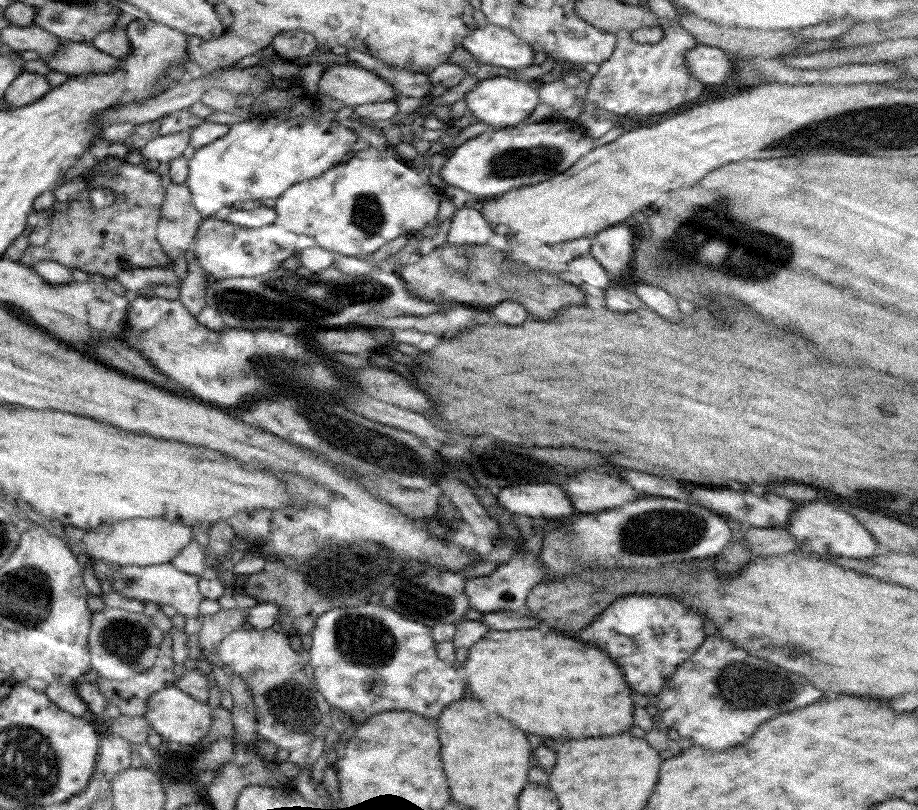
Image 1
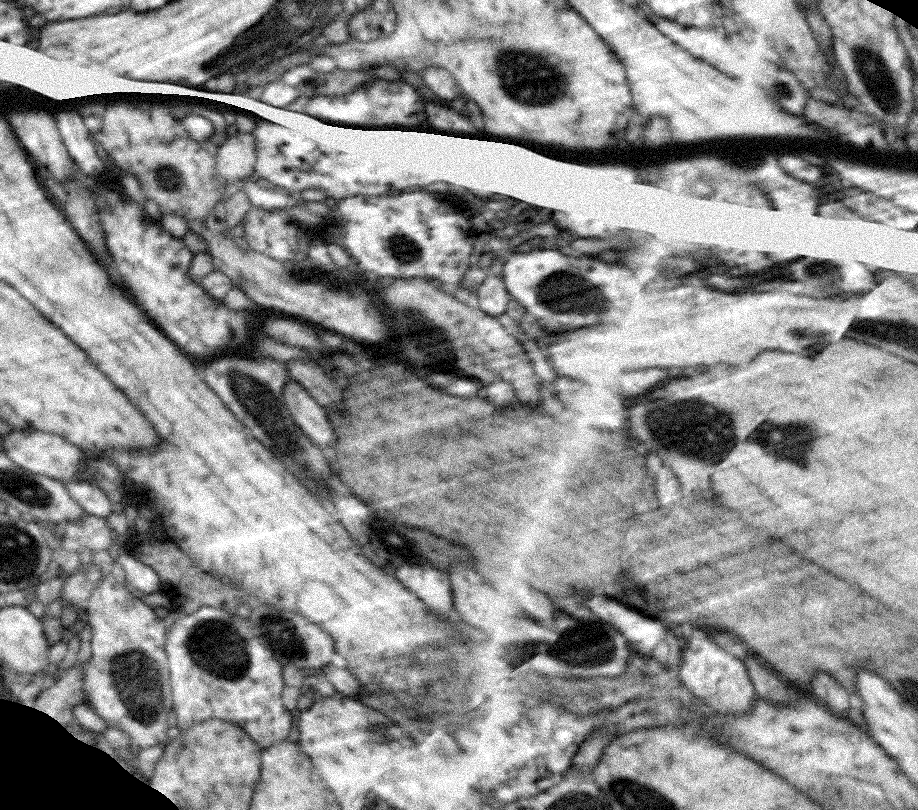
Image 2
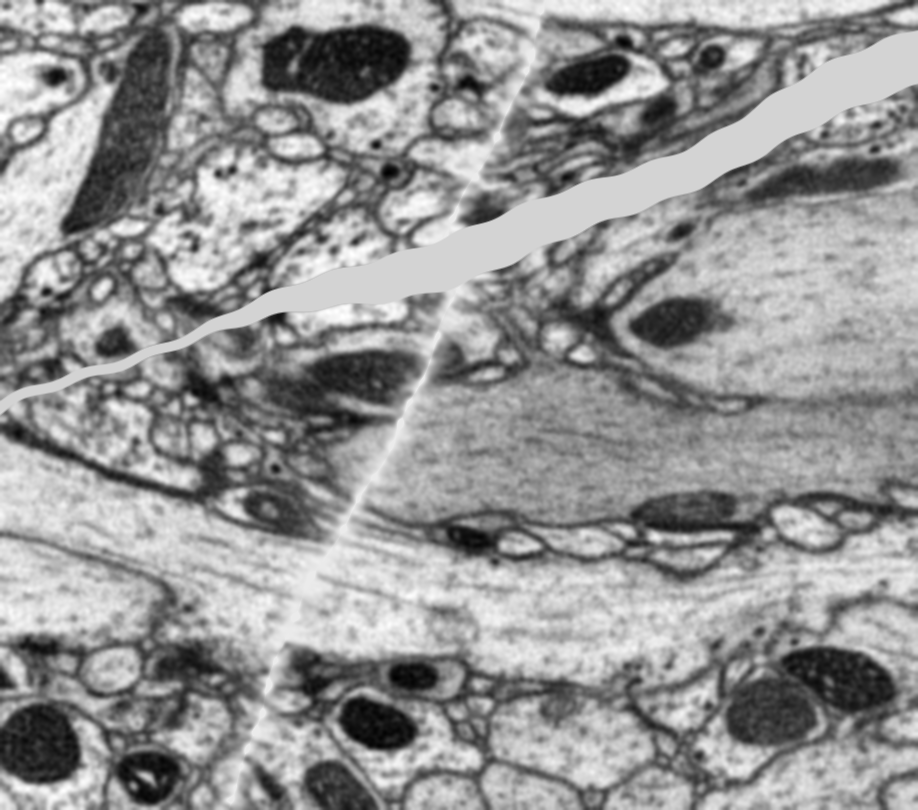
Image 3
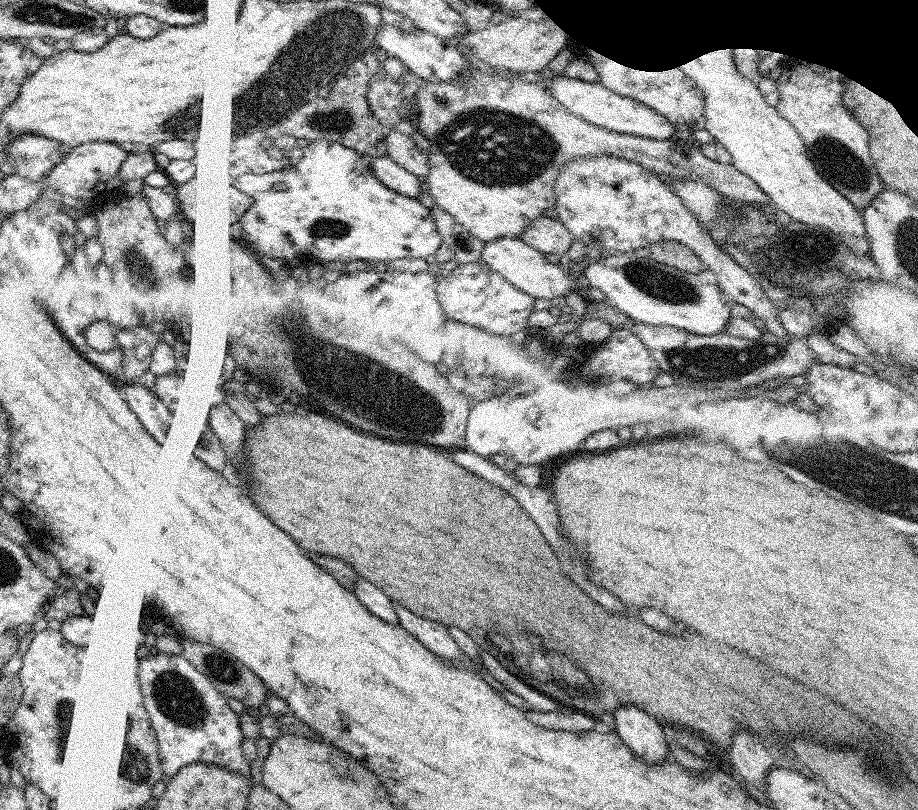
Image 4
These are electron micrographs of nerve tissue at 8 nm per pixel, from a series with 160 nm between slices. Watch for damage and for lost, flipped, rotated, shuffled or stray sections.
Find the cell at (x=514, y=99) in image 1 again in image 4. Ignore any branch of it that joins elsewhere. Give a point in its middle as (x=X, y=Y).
(x=524, y=268)

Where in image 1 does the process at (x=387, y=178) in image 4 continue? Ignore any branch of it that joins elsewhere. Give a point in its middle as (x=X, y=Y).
(x=353, y=84)

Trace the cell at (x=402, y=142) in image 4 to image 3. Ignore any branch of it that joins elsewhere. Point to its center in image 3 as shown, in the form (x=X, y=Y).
(x=269, y=120)

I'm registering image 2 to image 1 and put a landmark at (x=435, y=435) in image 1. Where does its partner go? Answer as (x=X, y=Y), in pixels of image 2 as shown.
(x=373, y=493)

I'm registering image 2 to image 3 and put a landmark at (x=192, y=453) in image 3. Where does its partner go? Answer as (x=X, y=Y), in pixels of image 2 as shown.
(x=202, y=301)

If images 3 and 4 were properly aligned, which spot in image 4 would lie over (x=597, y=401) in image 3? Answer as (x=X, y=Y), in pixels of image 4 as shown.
(x=523, y=536)

